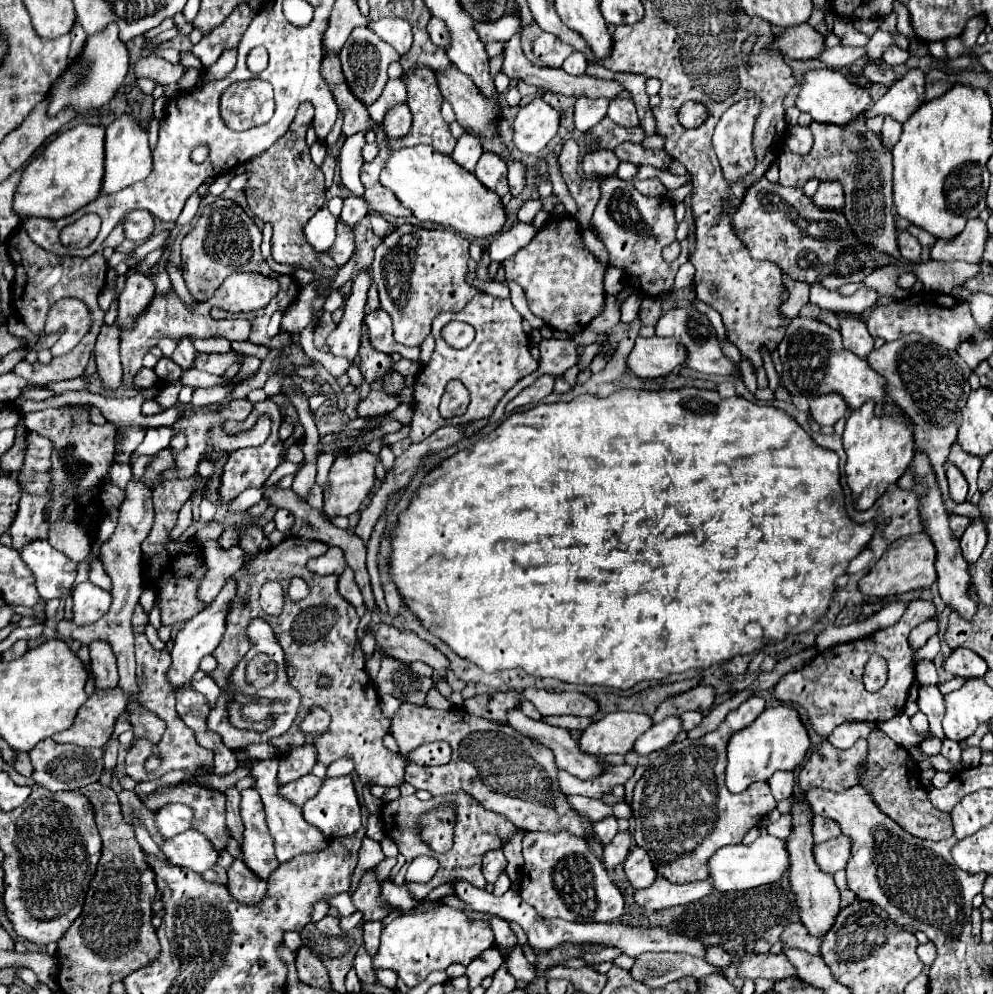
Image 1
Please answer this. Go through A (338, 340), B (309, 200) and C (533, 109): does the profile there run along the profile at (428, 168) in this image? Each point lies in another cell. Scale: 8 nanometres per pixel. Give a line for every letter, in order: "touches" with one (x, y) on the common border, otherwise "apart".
A: apart
B: apart
C: apart

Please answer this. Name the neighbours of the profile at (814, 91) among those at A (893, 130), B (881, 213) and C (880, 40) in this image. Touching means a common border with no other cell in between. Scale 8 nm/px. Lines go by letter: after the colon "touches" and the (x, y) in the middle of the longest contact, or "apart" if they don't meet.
A: apart
B: touches (838, 124)
C: apart

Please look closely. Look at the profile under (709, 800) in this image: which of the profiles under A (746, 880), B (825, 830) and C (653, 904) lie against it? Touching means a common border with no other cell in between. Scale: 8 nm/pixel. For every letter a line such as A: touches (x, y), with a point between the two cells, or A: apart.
A: touches (716, 852)
B: apart
C: touches (680, 883)

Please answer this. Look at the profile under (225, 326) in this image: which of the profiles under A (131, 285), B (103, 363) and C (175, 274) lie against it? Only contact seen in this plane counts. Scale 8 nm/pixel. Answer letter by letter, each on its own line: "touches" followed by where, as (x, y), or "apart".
A: touches (139, 313)
B: touches (120, 356)
C: touches (181, 297)

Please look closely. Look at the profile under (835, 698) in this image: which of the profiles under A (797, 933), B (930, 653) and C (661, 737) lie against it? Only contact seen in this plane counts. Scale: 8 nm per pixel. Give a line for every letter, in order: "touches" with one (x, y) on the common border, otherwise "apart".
A: apart
B: touches (912, 659)
C: apart

